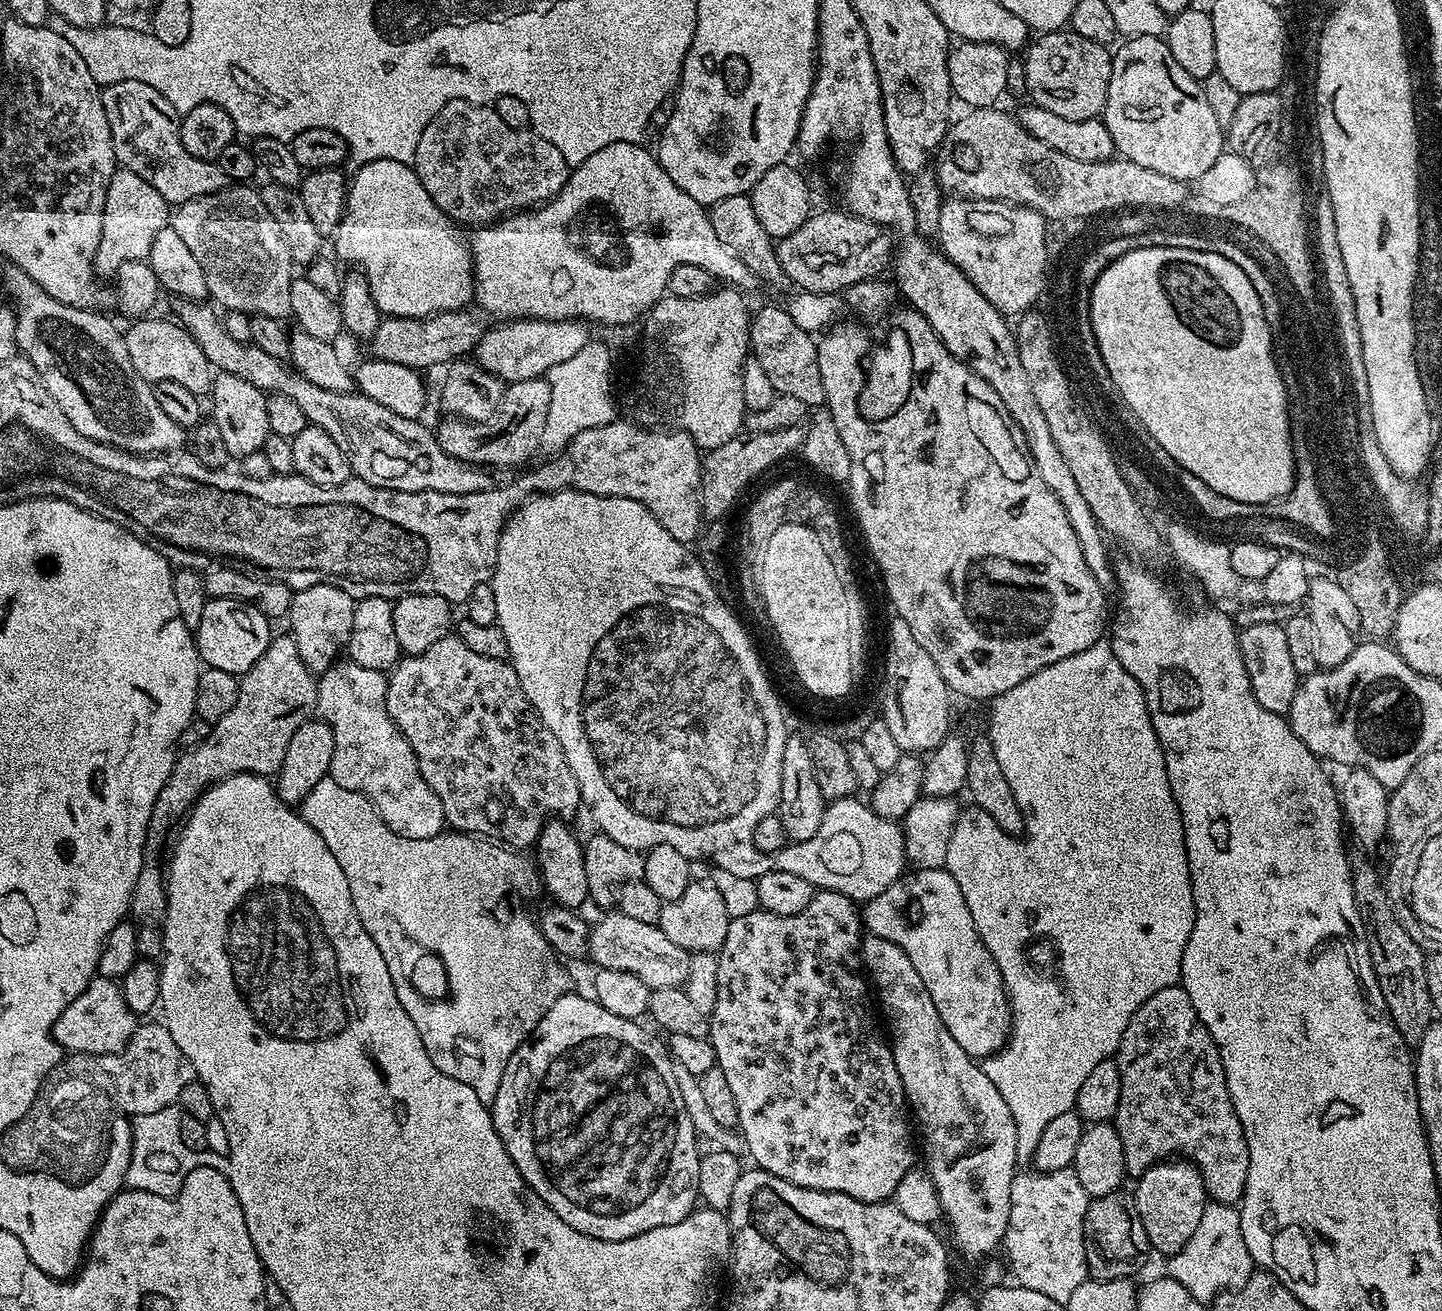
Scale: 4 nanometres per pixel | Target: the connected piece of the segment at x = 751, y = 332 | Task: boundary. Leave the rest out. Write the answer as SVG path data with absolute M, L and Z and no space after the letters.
M768 304L757 312L755 309L748 329L748 343L751 355L770 377L770 386L774 386L777 394L799 398L812 410L825 403L822 370L818 370L817 341L813 333L802 330L802 326L790 318L787 307Z

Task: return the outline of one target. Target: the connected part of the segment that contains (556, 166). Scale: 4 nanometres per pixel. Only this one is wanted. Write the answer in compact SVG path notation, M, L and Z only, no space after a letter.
M451 100L446 102L446 106L442 106L442 110L438 110L438 114L434 114L434 118L428 123L426 130L422 130L422 138L418 138L414 167L422 186L426 186L426 194L430 194L432 201L440 207L442 212L447 214L449 220L460 226L465 226L464 224L472 224L471 226L495 224L517 212L531 210L553 200L553 198L559 196L562 186L566 186L570 171L566 158L562 158L562 150L558 150L558 146L554 146L554 142L546 142L546 138L542 138L538 133L533 132L531 127L506 126L506 122L502 122L502 118L498 118L495 107L474 104L471 100Z

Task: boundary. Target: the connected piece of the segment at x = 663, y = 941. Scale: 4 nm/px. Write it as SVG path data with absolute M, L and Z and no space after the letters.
M618 910L609 911L600 920L600 925L592 928L592 937L588 943L588 956L596 963L597 969L626 970L642 982L648 989L683 988L690 974L692 956L682 946L674 946L666 934L654 924L637 922L635 918L626 918Z

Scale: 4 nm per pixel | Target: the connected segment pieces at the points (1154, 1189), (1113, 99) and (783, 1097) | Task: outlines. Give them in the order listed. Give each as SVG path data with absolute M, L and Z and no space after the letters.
M1161 1162L1152 1168L1147 1168L1145 1172L1135 1181L1134 1195L1138 1214L1142 1218L1142 1226L1146 1226L1148 1243L1153 1249L1164 1252L1165 1257L1173 1256L1186 1242L1190 1242L1190 1234L1198 1230L1198 1222L1202 1222L1202 1210L1206 1203L1206 1189L1204 1179L1200 1176L1200 1171L1187 1162Z
M1133 36L1123 43L1120 49L1115 49L1112 57L1110 90L1102 113L1102 121L1113 139L1115 151L1123 159L1146 166L1146 170L1166 174L1166 178L1199 181L1200 176L1206 174L1214 162L1218 162L1220 153L1226 148L1225 133L1210 110L1203 83L1178 66L1174 54L1170 54L1167 43L1161 37Z
M817 891L810 903L793 916L779 916L773 912L757 910L750 914L731 917L728 921L726 938L716 956L718 1002L710 1017L710 1039L716 1055L716 1067L722 1070L722 1074L726 1074L730 1090L734 1093L734 1102L738 1102L740 1119L738 1132L746 1152L748 1148L749 1154L752 1155L751 1163L755 1167L764 1168L770 1174L800 1188L813 1188L819 1192L841 1192L855 1200L878 1204L895 1197L898 1182L906 1178L906 1174L914 1166L914 1160L912 1160L912 1132L908 1129L910 1112L906 1107L902 1078L894 1062L889 1037L885 1029L884 1032L880 1029L880 1024L872 1013L872 1004L868 1001L870 984L862 975L861 956L862 912L857 901L843 896L841 892Z

